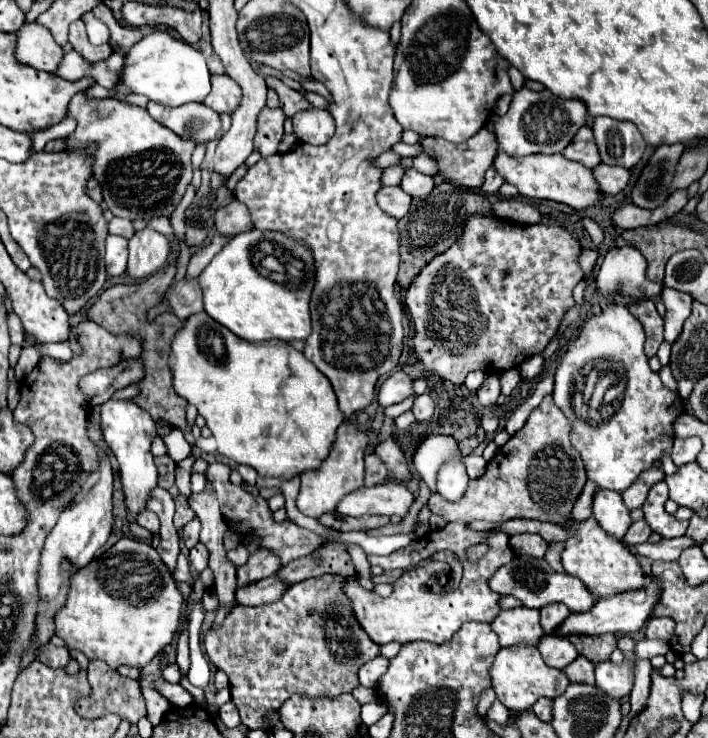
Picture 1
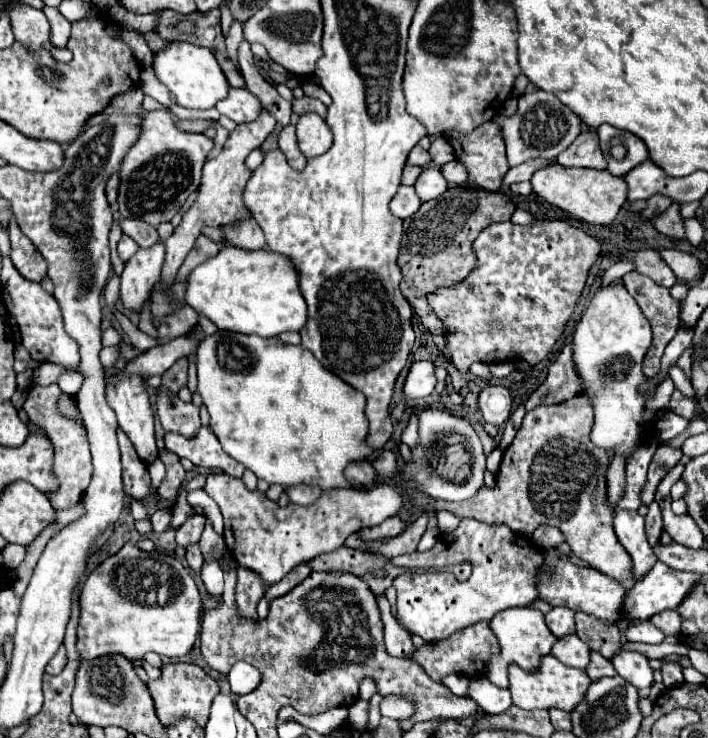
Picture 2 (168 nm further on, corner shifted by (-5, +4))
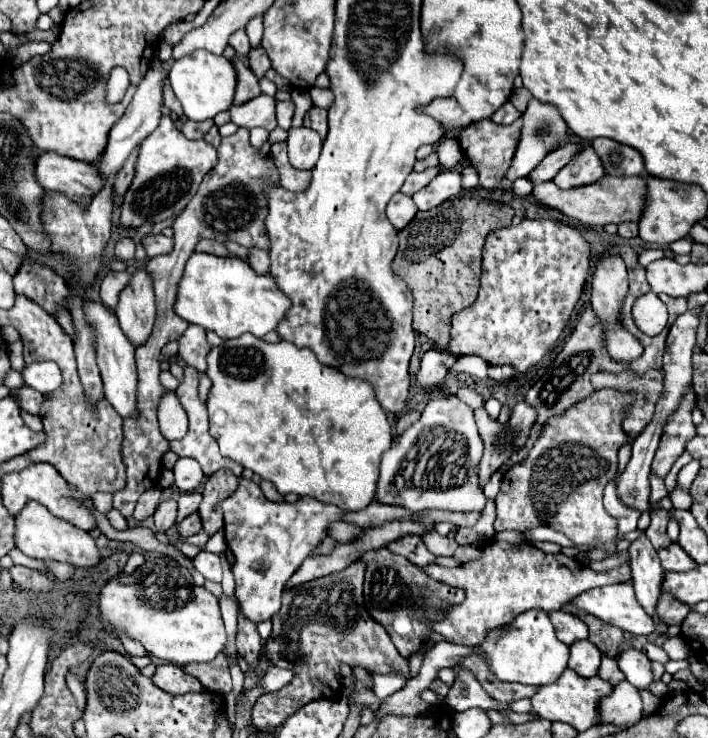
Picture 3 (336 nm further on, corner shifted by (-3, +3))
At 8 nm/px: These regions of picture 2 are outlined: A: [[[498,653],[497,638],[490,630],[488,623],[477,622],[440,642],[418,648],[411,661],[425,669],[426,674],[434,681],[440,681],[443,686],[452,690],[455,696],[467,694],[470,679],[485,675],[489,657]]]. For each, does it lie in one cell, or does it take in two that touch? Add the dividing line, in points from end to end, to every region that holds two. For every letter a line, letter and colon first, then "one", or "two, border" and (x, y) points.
A: two, border (470, 678), (463, 674), (448, 673), (440, 681)

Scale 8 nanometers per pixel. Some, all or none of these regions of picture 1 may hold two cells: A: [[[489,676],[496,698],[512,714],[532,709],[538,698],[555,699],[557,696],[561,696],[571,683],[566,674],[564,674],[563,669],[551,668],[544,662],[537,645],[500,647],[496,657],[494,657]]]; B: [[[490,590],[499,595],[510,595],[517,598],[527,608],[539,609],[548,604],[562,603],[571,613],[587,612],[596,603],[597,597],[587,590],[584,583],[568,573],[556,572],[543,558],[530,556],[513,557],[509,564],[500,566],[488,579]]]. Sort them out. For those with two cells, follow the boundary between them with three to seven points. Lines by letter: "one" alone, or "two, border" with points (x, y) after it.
A: one
B: one

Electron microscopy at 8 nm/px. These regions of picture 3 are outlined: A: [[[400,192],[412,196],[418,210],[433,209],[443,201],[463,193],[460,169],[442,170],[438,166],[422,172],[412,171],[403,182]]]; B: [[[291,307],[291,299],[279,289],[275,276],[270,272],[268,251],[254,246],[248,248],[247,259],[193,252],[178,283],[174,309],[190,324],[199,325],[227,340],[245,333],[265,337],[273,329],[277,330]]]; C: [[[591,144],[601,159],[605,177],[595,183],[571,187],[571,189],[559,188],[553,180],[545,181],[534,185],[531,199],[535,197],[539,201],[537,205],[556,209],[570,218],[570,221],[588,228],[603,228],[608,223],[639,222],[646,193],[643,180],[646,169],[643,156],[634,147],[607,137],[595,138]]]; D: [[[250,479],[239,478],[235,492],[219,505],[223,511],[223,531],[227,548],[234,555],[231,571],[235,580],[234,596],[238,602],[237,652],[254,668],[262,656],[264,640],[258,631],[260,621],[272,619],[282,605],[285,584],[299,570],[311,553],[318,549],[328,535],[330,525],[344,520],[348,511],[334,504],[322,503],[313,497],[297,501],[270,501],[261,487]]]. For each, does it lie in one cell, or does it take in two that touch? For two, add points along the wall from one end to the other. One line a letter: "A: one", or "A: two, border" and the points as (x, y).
A: two, border (441, 169), (426, 185), (411, 195)
B: two, border (246, 259), (260, 273), (269, 272)
C: two, border (605, 174), (624, 176), (642, 176)
D: two, border (239, 607), (248, 618), (257, 624)

